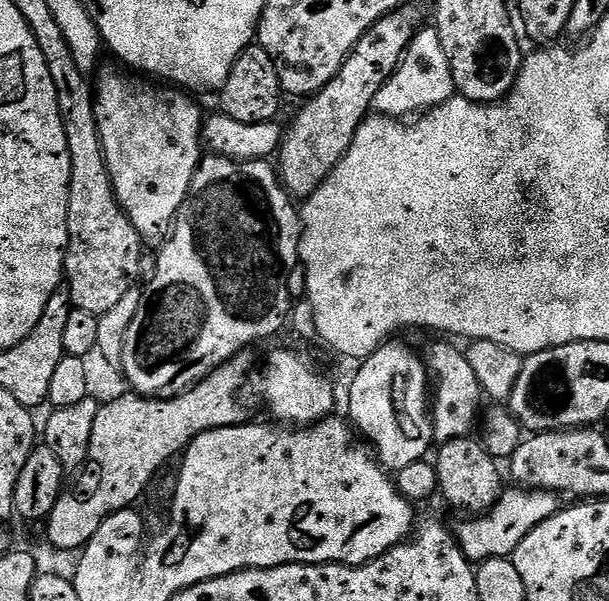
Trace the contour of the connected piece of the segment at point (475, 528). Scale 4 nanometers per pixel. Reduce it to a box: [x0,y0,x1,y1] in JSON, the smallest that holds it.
[454,486,561,562]

